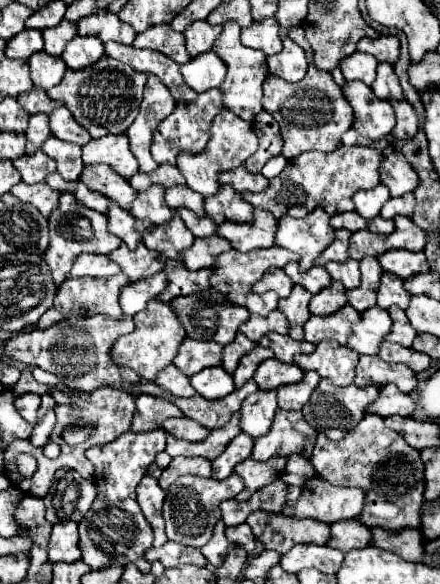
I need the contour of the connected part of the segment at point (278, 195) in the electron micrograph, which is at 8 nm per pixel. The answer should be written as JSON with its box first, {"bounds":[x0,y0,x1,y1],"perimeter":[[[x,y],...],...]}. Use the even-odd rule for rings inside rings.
{"bounds":[242,147,382,219],"perimeter":[[[338,147],[332,153],[308,151],[290,159],[284,171],[270,179],[268,187],[262,193],[244,193],[242,199],[254,207],[270,211],[276,219],[282,215],[306,217],[316,207],[322,207],[330,217],[354,211],[352,195],[360,189],[372,189],[380,183],[378,163],[382,161],[382,151],[372,147]]]}

